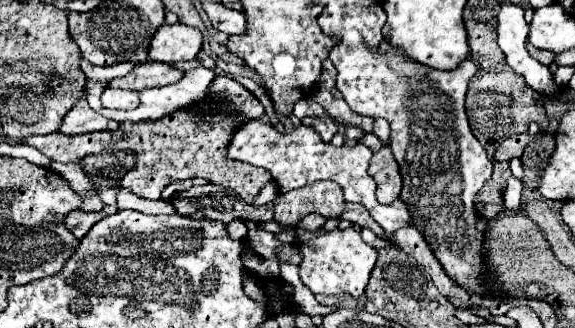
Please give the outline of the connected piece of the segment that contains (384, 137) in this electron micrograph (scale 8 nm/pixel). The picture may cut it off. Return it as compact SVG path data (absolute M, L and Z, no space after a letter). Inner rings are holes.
M373 118L373 132L381 138L383 146L389 146L389 124L383 118Z

